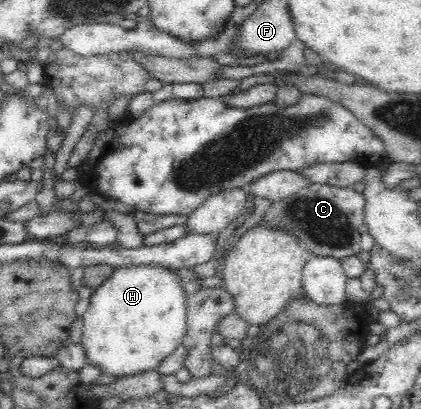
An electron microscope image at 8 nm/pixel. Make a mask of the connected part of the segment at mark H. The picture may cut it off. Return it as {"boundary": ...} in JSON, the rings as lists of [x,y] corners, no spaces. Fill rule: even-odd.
{"boundary":[[[143,265],[143,266],[120,266],[116,267],[112,274],[96,287],[94,292],[89,298],[88,310],[82,317],[84,327],[82,330],[82,346],[85,348],[88,363],[96,363],[101,368],[101,372],[105,380],[110,379],[113,376],[132,376],[132,374],[138,374],[138,372],[144,372],[144,370],[155,369],[160,360],[164,360],[165,356],[168,356],[171,352],[176,350],[176,347],[181,344],[184,334],[187,330],[187,294],[183,290],[183,280],[178,275],[178,272],[168,269],[168,267],[162,267],[160,265]]]}

